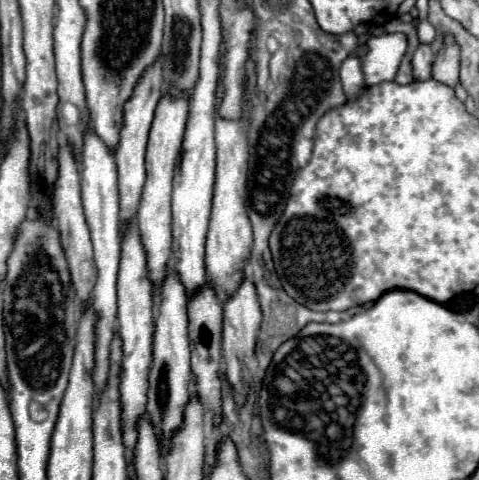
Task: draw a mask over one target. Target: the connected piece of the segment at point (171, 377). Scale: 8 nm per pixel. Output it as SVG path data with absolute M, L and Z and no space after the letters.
M169 267L169 275L159 287L159 303L155 311L155 335L153 335L153 365L149 371L149 401L147 417L157 433L161 447L161 461L169 455L169 443L183 423L183 411L191 399L191 367L189 367L189 339L187 339L187 293Z

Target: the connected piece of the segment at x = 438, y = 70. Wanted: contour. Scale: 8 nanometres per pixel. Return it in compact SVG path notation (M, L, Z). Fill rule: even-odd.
M451 33L443 37L443 47L435 57L431 77L449 87L459 83L459 45Z

